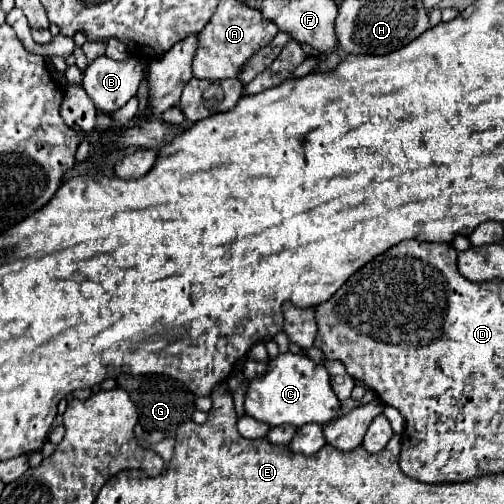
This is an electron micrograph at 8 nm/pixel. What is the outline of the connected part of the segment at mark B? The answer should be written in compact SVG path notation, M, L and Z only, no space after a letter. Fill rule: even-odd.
M101 56L85 68L81 86L99 112L111 114L137 94L141 78L143 66L137 60L117 62L109 56Z

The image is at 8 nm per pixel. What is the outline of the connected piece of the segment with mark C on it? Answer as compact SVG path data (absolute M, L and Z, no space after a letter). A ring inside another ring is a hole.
M287 352L271 360L263 376L257 376L253 382L249 382L245 394L245 412L271 428L281 424L291 424L299 428L311 422L325 426L337 420L337 416L341 414L341 400L331 388L325 366L317 366L303 354Z

